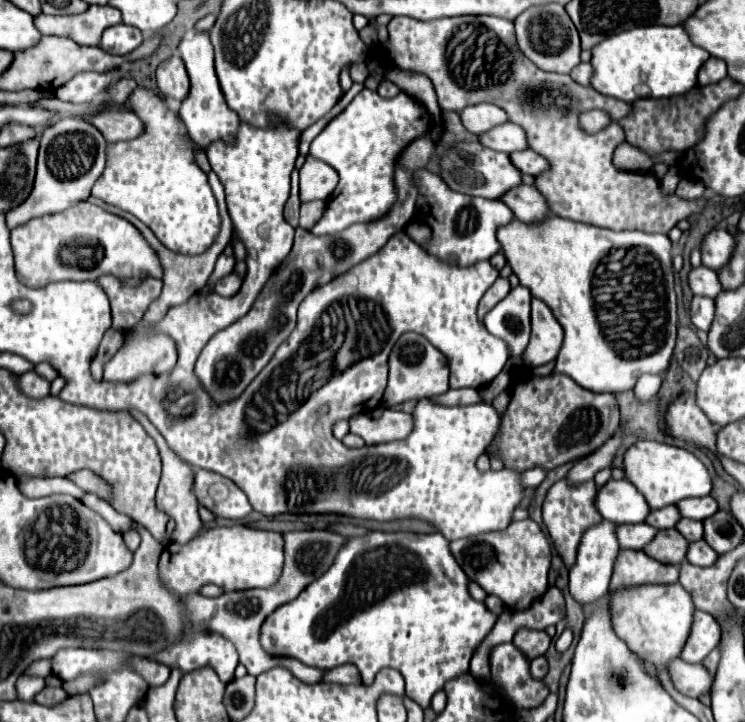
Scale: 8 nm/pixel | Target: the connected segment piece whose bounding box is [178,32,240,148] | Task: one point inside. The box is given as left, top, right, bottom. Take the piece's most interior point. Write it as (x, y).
(207, 118)

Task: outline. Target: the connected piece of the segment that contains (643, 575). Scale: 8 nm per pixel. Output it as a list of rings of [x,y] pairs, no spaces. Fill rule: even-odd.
[[[620,550],[614,566],[610,590],[632,588],[642,584],[674,584],[678,582],[678,574],[680,574],[678,566],[662,564],[646,556],[646,552],[642,550],[640,552]]]

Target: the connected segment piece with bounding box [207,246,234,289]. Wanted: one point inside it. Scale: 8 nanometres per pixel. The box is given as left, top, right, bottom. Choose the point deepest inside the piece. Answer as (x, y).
(225, 265)

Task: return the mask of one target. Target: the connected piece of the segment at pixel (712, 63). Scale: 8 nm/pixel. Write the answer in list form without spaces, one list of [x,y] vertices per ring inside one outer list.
[[[710,58],[698,72],[698,84],[700,86],[720,82],[722,78],[726,78],[726,62],[720,58]]]

